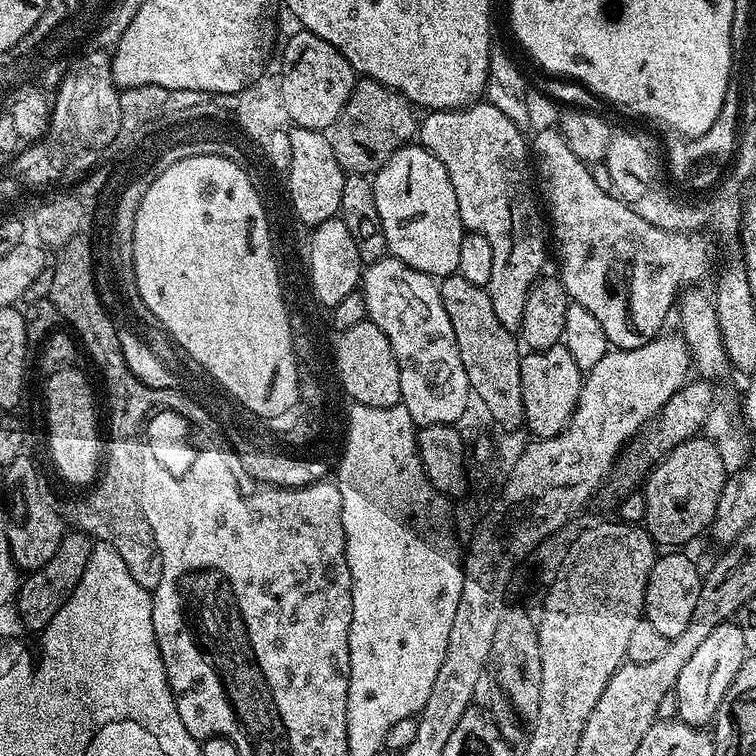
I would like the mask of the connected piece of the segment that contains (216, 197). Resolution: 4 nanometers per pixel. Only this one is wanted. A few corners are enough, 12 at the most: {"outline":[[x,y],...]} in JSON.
{"outline":[[226,159],[158,176],[142,302],[256,412],[296,396],[254,194]]}

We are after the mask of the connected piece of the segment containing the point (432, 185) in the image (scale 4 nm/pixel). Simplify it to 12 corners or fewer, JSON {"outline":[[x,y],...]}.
{"outline":[[404,145],[373,175],[391,255],[438,280],[466,229],[444,163]]}

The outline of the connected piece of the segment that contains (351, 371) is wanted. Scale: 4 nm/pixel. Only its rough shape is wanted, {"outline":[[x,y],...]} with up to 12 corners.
{"outline":[[360,319],[336,337],[339,387],[349,401],[399,404],[390,338]]}

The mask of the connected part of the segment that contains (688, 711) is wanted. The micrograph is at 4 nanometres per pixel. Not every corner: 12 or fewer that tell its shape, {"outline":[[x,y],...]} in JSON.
{"outline":[[736,623],[718,626],[682,666],[676,716],[716,719],[745,655]]}

